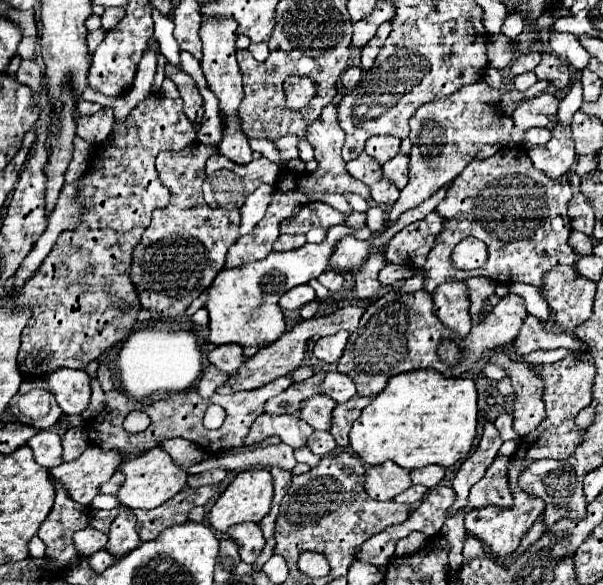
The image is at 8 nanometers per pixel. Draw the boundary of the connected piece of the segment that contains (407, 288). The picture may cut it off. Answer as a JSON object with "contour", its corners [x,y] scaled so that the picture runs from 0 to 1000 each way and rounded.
{"contour":[[[690,460],[687,463],[687,474],[680,474],[680,477],[673,477],[670,484],[667,484],[667,501],[683,501],[683,497],[693,497],[693,494],[700,494],[700,477],[703,477],[703,467],[700,467],[700,460]]]}

